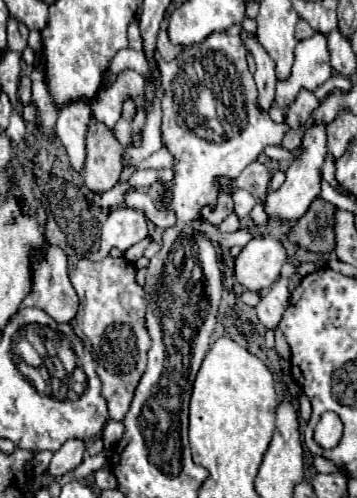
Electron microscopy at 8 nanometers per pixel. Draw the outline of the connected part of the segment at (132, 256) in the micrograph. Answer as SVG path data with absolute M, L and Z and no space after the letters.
M147 236L145 240L141 240L141 242L133 244L131 248L127 248L127 250L123 252L123 256L125 256L129 262L137 262L137 260L143 256L143 250L149 246L149 242L151 242L151 236Z

